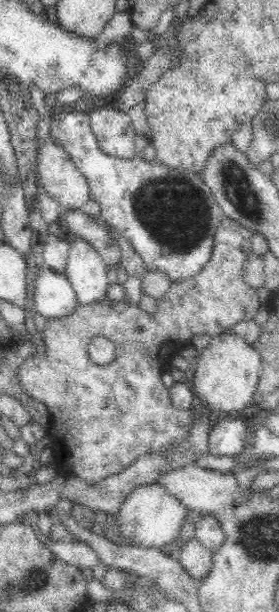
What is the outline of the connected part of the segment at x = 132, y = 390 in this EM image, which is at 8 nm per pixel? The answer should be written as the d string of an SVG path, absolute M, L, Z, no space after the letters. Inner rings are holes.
M224 217L221 220L220 226L214 235L214 246L212 249L211 259L205 264L205 267L186 280L181 280L180 282L175 282L169 287L165 292L165 295L158 297L156 299L157 306L155 307L155 313L147 313L143 309L139 308L138 303L129 303L127 300L121 299L117 303L111 305L111 302L107 300L106 296L103 296L100 300L95 303L90 304L77 304L75 309L63 317L58 317L55 319L47 319L45 329L42 332L38 332L38 337L42 339L43 347L45 347L45 355L41 358L41 355L37 350L33 350L25 359L24 363L19 365L17 369L17 378L19 378L19 386L23 388L25 392L26 399L35 399L40 401L41 404L47 406L47 410L50 414L50 422L44 434L49 437L49 444L47 447L53 452L52 464L59 475L67 476L67 478L79 478L81 482L89 484L89 486L97 486L101 481L107 480L113 475L118 475L122 473L125 469L133 466L141 457L145 455L153 455L155 453L160 453L160 455L167 455L169 451L177 449L183 439L189 435L189 429L191 429L194 410L181 411L177 407L173 406L170 399L169 388L167 388L161 376L164 372L164 368L169 366L169 361L176 354L179 354L188 344L192 343L192 337L195 335L207 334L209 336L218 336L221 332L227 331L229 327L233 327L239 321L251 319L256 313L257 309L262 305L259 300L259 295L255 288L249 287L245 283L242 269L245 258L247 254L252 251L252 243L250 236L248 236L247 229L243 227L239 222L231 220L231 218ZM95 337L105 337L109 339L113 345L115 345L115 356L113 360L104 365L94 364L91 358L89 358L89 353L86 351L91 339Z

